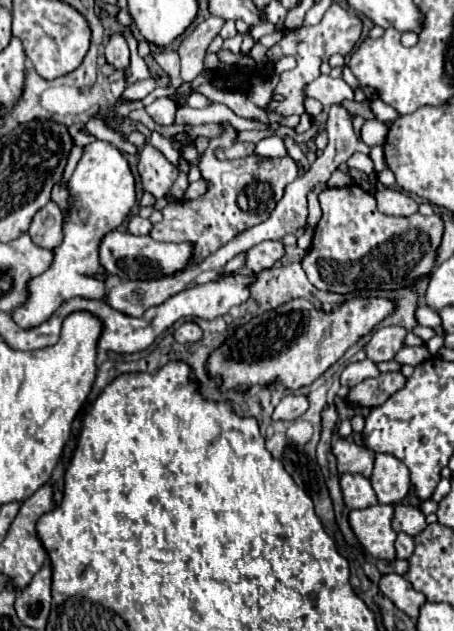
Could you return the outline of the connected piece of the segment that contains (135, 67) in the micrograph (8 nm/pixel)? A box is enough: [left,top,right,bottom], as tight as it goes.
[124,28,148,84]

